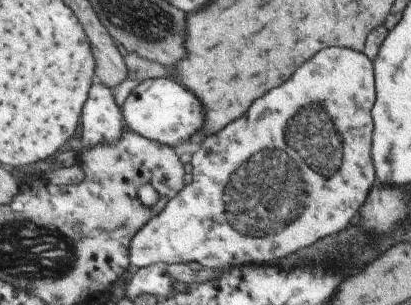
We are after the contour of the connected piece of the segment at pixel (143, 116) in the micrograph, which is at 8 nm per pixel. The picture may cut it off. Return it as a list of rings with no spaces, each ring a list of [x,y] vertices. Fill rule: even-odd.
[[[150,78],[139,83],[120,108],[124,125],[130,131],[163,146],[179,147],[199,133],[204,113],[199,99],[185,91],[172,78]]]

